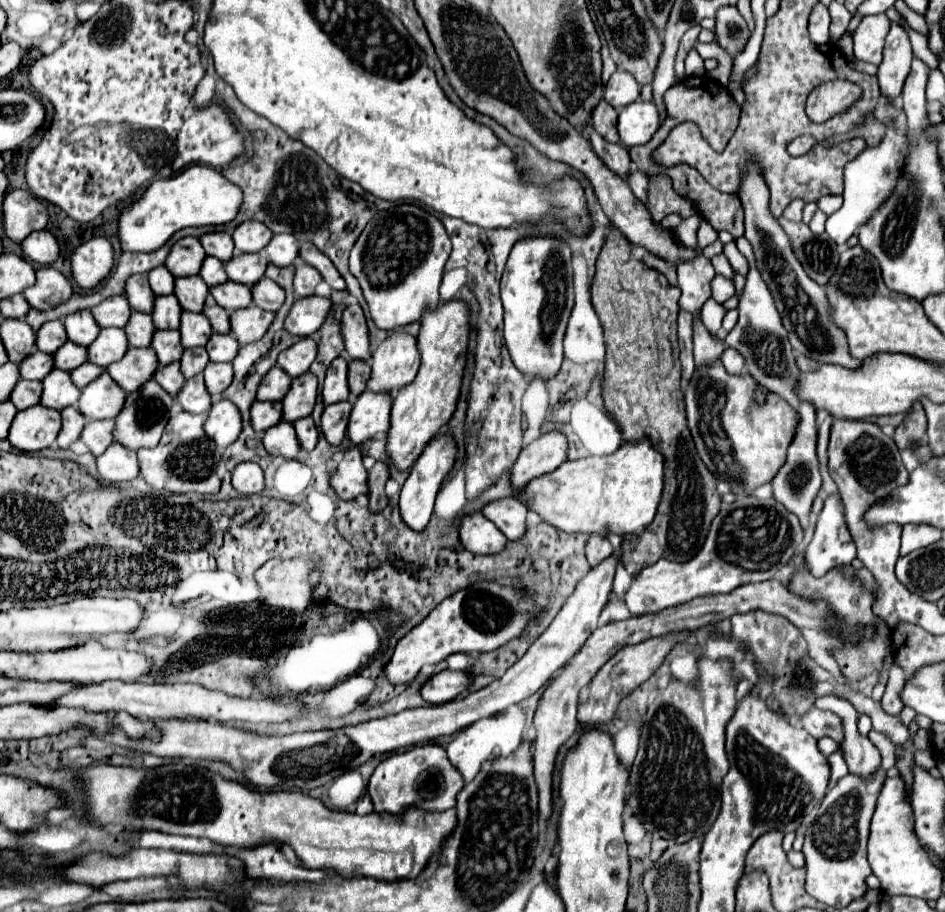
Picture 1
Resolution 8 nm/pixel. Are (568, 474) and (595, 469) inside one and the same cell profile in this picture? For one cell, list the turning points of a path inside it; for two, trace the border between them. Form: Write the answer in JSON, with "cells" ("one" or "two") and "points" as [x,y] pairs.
{"cells":"one","points":[[581,474]]}

